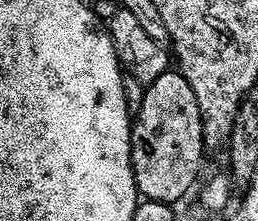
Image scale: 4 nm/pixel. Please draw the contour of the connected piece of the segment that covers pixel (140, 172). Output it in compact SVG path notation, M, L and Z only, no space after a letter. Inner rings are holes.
M169 69L157 77L157 81L146 84L139 110L134 112L131 124L131 168L135 174L135 189L143 199L152 199L172 205L195 183L199 166L203 163L203 118L197 105L197 96L189 81L178 69Z

